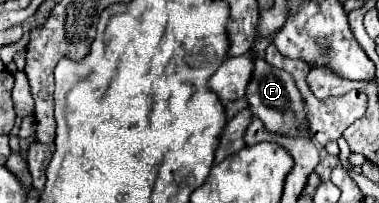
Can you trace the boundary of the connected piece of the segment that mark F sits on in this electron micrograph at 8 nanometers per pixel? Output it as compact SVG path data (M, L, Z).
M260 55L254 57L252 77L246 87L246 101L248 101L250 113L254 117L262 119L262 123L266 125L268 131L280 131L280 133L294 135L294 133L298 133L300 127L308 129L308 121L304 115L304 101L300 97L298 87L294 85L294 79L286 71L268 65L264 61L264 57L260 57Z

